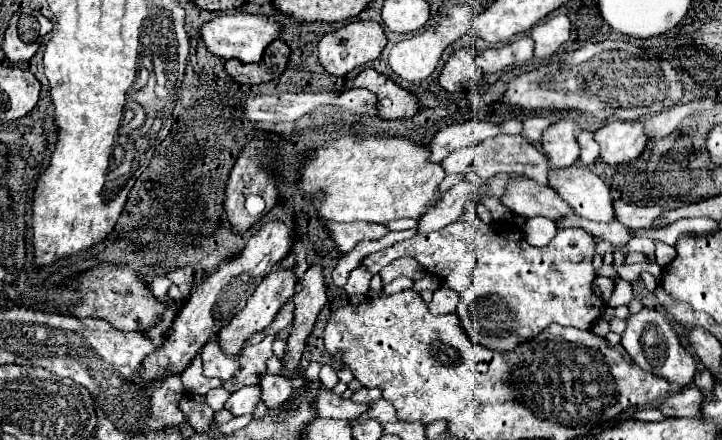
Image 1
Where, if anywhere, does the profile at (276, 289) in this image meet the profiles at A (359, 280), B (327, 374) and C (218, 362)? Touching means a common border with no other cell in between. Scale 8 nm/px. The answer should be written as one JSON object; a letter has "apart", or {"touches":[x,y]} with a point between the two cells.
{"A":"apart","B":"apart","C":{"touches":[223,348]}}

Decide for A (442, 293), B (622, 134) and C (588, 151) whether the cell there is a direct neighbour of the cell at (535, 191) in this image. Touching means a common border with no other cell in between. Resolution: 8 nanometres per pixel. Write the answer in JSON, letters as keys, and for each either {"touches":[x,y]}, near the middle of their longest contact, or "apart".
{"A":"apart","B":"apart","C":"apart"}

